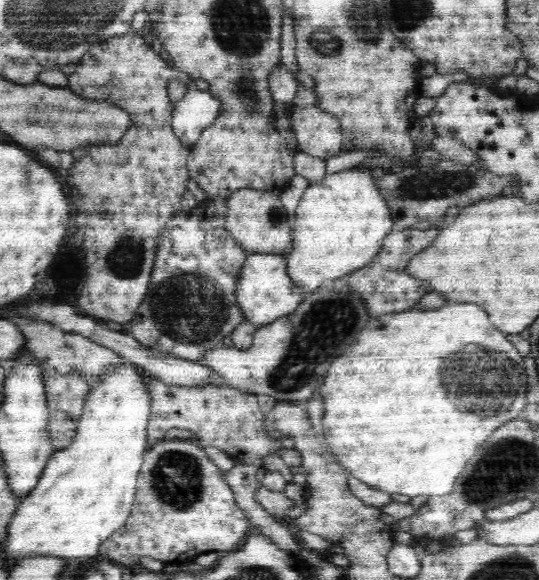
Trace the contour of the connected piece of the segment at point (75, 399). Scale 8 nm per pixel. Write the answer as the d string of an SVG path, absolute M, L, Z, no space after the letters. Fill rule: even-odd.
M76 354L70 364L72 370L68 370L66 374L60 374L56 368L52 368L52 362L44 362L38 366L41 369L42 383L51 413L62 411L73 419L78 419L83 411L90 384L86 382L86 374L74 368Z

